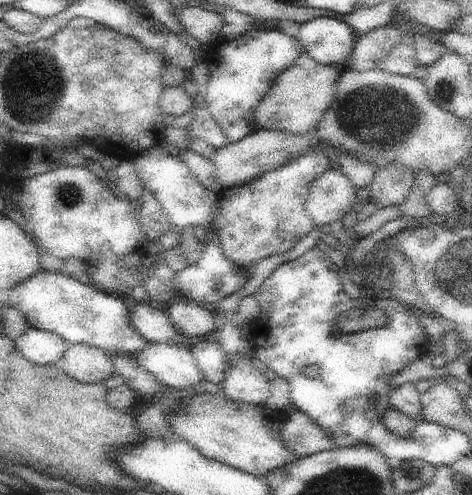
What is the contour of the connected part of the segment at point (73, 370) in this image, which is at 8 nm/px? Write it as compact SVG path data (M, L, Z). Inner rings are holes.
M68 343L59 366L80 383L105 383L115 372L113 358L104 350L79 343Z

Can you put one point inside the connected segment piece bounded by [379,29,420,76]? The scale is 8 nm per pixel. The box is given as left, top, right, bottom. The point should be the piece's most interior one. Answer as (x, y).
(402, 60)

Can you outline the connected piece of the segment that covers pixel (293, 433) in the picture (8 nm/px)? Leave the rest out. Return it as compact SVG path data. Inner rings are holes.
M294 412L286 416L281 429L282 441L300 457L310 457L321 451L330 451L335 448L332 439L322 426L315 424L304 412Z

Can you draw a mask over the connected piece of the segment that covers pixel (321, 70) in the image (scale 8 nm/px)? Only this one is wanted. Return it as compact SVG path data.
M306 52L284 70L274 82L269 94L257 105L255 122L257 128L277 129L292 135L313 134L324 119L324 114L334 101L340 79L340 69L332 65L318 63Z

